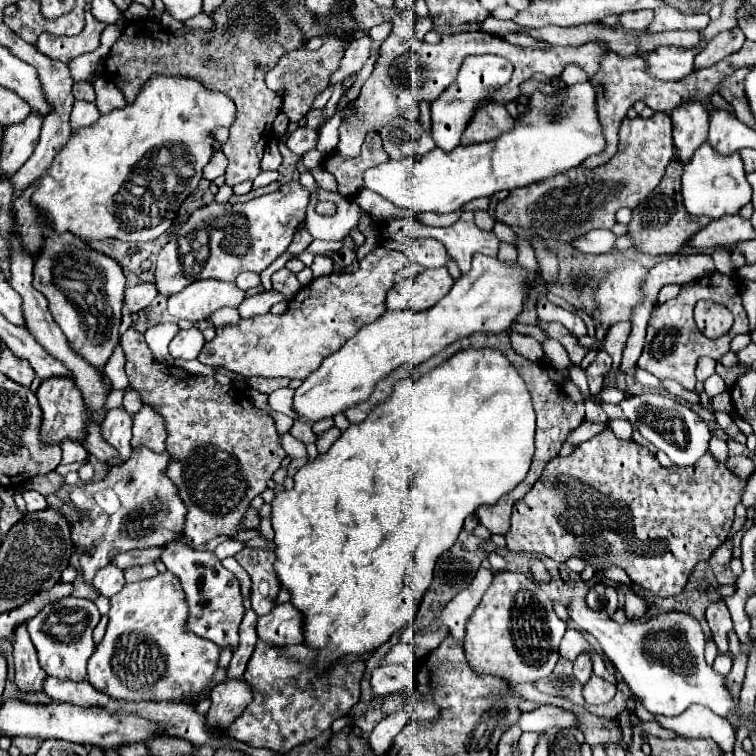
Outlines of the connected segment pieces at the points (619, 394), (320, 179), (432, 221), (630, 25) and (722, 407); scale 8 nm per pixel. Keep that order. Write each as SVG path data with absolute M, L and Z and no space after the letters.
M610 388L610 390L602 390L596 398L598 398L598 404L600 406L604 406L604 404L620 404L620 400L624 398L626 394L622 392L622 390L618 390L618 388Z
M314 168L314 170L310 170L310 172L312 172L312 176L316 178L318 186L322 186L322 188L326 188L326 190L336 190L336 180L334 180L334 176L330 176L324 168Z
M428 212L428 214L418 216L418 220L424 222L424 224L428 224L428 226L450 226L458 218L460 218L460 212L454 212L454 214L430 214Z
M642 10L642 12L624 12L622 14L622 26L628 30L640 30L640 32L648 32L648 26L654 20L654 12L652 10Z
M722 392L720 396L716 396L716 398L712 398L714 402L714 408L716 410L720 410L720 412L730 412L734 406L732 406L732 400L730 400L730 394L728 392Z

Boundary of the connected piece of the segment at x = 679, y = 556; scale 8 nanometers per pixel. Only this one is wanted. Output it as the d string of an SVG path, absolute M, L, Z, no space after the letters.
M610 428L588 442L582 442L570 456L550 460L534 484L534 488L514 504L512 528L506 534L508 550L548 556L566 562L576 556L600 566L616 564L626 570L640 592L656 598L680 596L700 560L708 560L712 552L724 544L734 508L740 500L744 480L706 452L694 466L672 464L664 468L656 456L633 440L618 440Z

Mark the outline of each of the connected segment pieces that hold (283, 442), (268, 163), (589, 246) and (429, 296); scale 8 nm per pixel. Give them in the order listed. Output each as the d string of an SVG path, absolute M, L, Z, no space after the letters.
M280 434L280 446L286 450L288 456L306 456L306 446L290 434Z
M272 138L268 143L272 144L267 144L265 148L261 169L263 171L276 171L282 162L282 156L277 145L278 141L275 138Z
M590 230L588 234L584 234L582 238L574 240L574 246L582 252L592 252L592 254L600 254L600 252L608 252L612 250L616 244L616 236L612 230Z
M428 268L414 276L412 280L398 282L390 288L386 298L388 310L412 310L420 312L434 306L440 298L444 298L454 284L450 272L442 268Z

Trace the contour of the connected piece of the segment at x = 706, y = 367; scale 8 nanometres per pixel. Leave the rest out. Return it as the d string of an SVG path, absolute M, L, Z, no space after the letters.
M700 358L698 360L698 366L696 366L696 378L700 380L700 382L704 382L708 376L712 376L714 374L714 366L716 366L716 362L712 360L712 358Z

